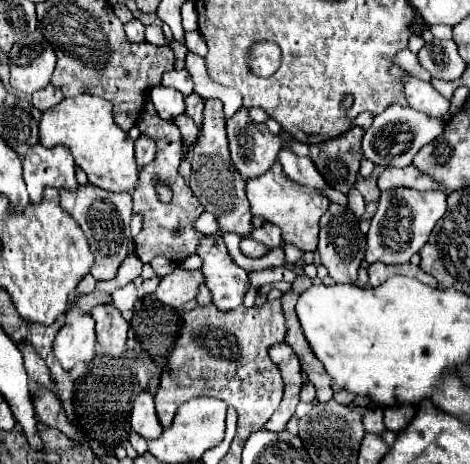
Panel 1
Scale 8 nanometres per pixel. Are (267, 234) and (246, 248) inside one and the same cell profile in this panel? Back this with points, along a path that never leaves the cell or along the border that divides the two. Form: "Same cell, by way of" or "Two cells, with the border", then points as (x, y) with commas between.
Two cells, with the border (249, 236), (251, 239), (254, 239), (255, 241), (258, 241), (259, 243), (266, 245), (270, 250)

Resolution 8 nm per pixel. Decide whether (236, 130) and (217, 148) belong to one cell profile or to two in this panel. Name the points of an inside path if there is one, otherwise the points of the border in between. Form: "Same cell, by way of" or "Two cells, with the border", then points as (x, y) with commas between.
Two cells, with the border (226, 120), (226, 132), (229, 142), (230, 156), (233, 165), (235, 166), (235, 169), (237, 169), (237, 171), (242, 175), (242, 178), (246, 182)

